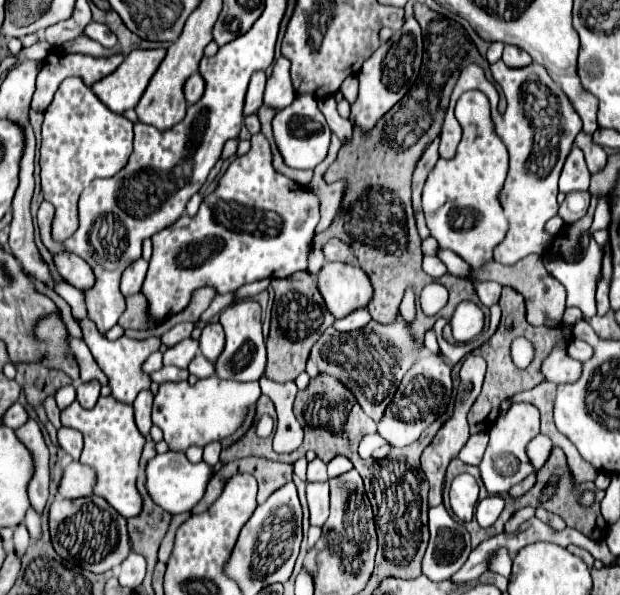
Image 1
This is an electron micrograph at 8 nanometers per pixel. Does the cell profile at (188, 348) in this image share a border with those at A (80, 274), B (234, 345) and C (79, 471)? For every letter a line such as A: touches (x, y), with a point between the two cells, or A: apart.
A: apart
B: apart
C: apart

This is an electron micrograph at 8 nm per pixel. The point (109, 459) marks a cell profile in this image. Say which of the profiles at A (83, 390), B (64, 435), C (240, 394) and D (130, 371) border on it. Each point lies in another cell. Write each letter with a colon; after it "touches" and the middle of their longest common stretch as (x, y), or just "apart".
A: touches (87, 408)
B: touches (81, 435)
C: touches (152, 409)
D: touches (125, 402)

